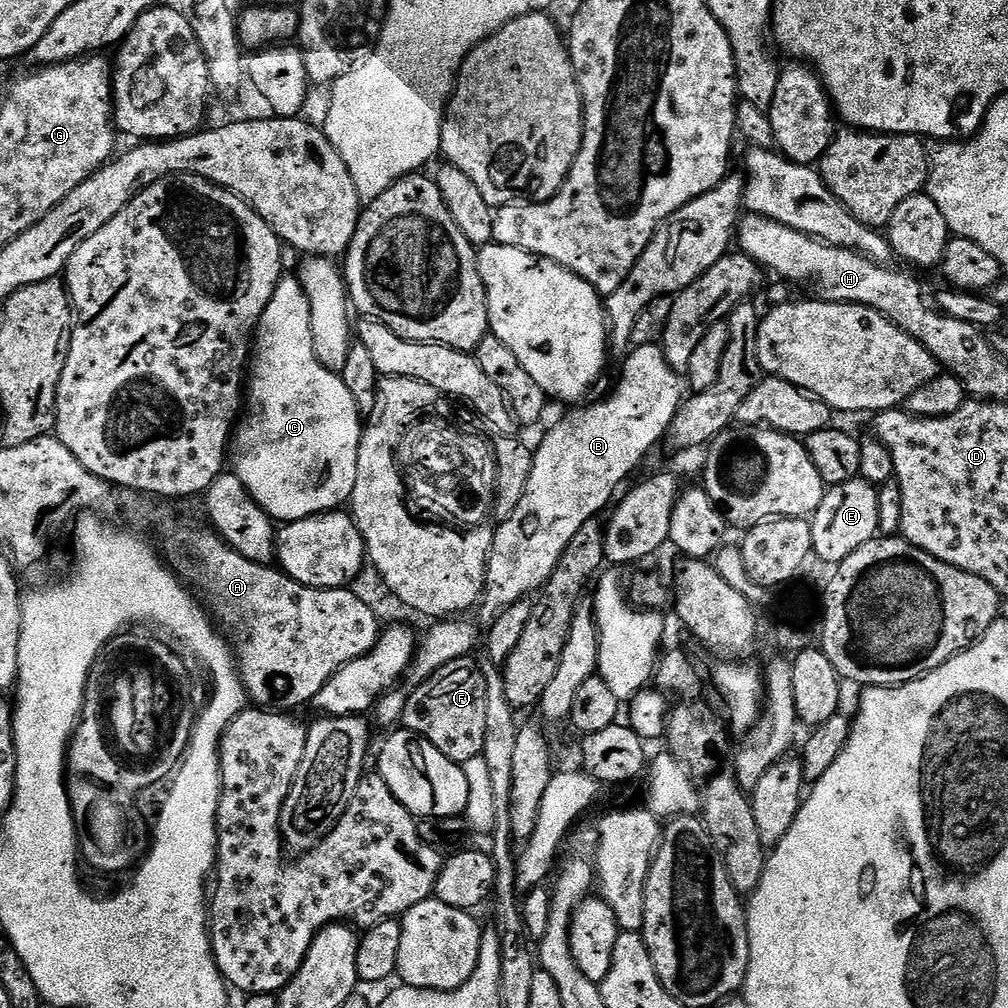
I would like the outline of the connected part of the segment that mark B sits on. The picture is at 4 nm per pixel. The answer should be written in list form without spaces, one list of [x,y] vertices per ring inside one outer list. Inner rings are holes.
[[[659,343],[637,344],[623,360],[620,381],[605,400],[573,407],[576,409],[569,416],[562,417],[541,438],[540,445],[535,445],[526,491],[518,506],[514,506],[514,514],[499,521],[492,533],[484,595],[478,608],[485,618],[494,617],[514,602],[531,597],[531,592],[532,595],[539,593],[550,574],[554,574],[570,538],[574,538],[582,526],[593,523],[596,515],[613,503],[614,497],[621,491],[620,483],[647,458],[648,451],[659,440],[665,439],[669,425],[686,399],[686,384],[681,373],[673,371],[666,362],[666,354]]]

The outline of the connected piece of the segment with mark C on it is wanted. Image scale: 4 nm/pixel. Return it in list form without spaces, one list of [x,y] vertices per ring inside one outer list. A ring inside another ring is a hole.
[[[285,275],[278,282],[278,286],[274,290],[274,298],[270,298],[270,302],[260,319],[260,324],[256,327],[254,343],[250,349],[250,363],[246,368],[246,403],[243,405],[242,415],[235,425],[230,441],[231,467],[234,469],[236,477],[242,482],[242,486],[246,486],[246,490],[254,498],[254,502],[258,502],[258,506],[262,506],[262,510],[266,510],[273,521],[305,520],[306,517],[316,516],[320,512],[331,512],[339,509],[351,501],[352,491],[358,478],[358,450],[360,449],[361,435],[362,417],[350,390],[346,390],[346,382],[342,382],[339,374],[330,371],[326,366],[322,366],[322,362],[314,350],[310,302],[307,294],[304,293],[304,287],[295,275]]]

